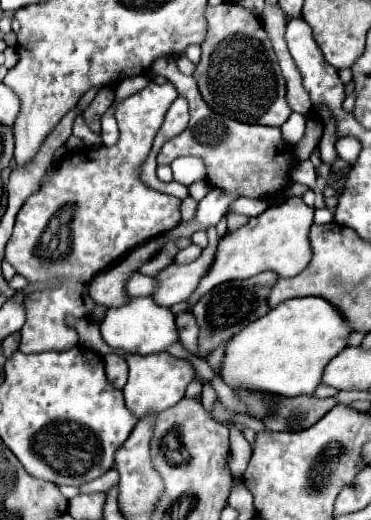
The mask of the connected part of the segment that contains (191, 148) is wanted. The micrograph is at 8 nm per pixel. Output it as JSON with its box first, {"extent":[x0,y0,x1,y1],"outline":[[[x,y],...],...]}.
{"extent":[150,56,298,198],"outline":[[[172,56],[156,58],[150,68],[150,76],[164,76],[168,82],[174,84],[178,94],[184,96],[190,104],[188,128],[180,136],[168,140],[162,146],[158,154],[158,164],[168,164],[178,156],[198,156],[206,166],[206,180],[214,188],[234,190],[246,198],[274,198],[276,194],[282,194],[290,186],[292,170],[296,168],[298,162],[294,156],[294,146],[284,142],[280,128],[246,124],[212,112],[204,104],[196,88],[196,80],[192,76],[184,76],[176,68]]]}

